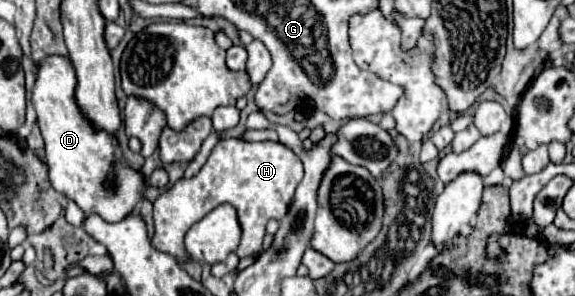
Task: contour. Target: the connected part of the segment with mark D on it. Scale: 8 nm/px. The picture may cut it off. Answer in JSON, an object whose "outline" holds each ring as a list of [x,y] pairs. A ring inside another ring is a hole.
{"outline":[[[47,55],[45,59],[41,59],[37,63],[37,75],[35,75],[35,83],[31,89],[31,103],[35,107],[37,125],[41,129],[43,141],[45,141],[45,159],[47,159],[47,167],[49,167],[49,181],[59,193],[73,199],[87,215],[97,213],[105,221],[111,221],[111,223],[121,221],[125,215],[129,215],[135,209],[135,205],[139,201],[139,191],[145,191],[145,181],[143,181],[141,173],[133,171],[129,165],[125,165],[119,159],[117,141],[113,137],[109,137],[109,133],[89,129],[89,121],[85,121],[85,117],[81,117],[81,111],[77,109],[77,101],[73,101],[75,85],[77,85],[75,69],[69,63],[69,59],[65,59],[63,55]],[[111,163],[113,163],[113,171],[115,171],[113,187],[109,187],[105,183],[107,175],[111,171]]]}

